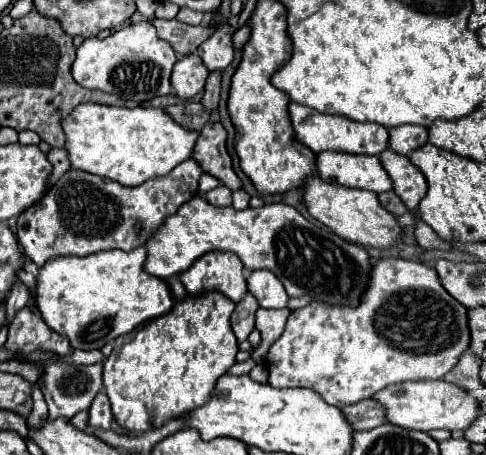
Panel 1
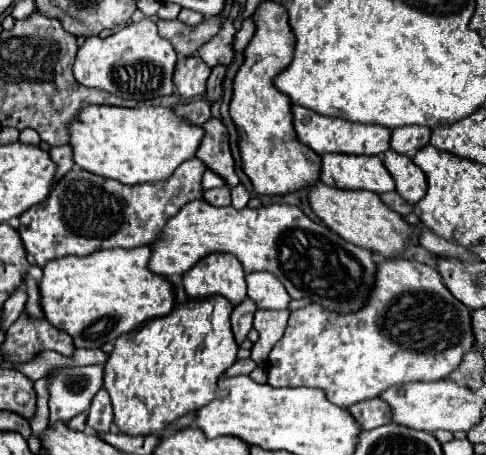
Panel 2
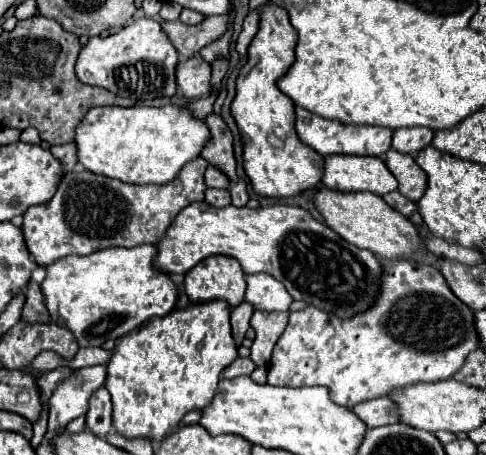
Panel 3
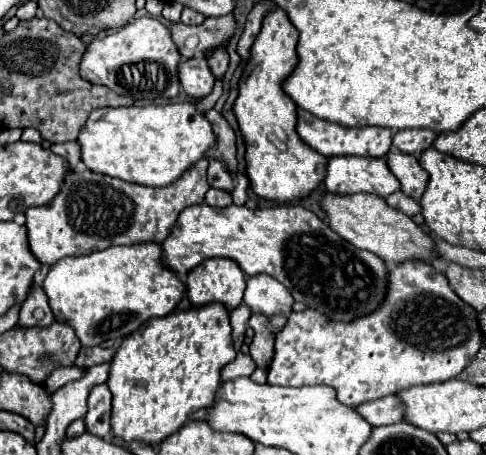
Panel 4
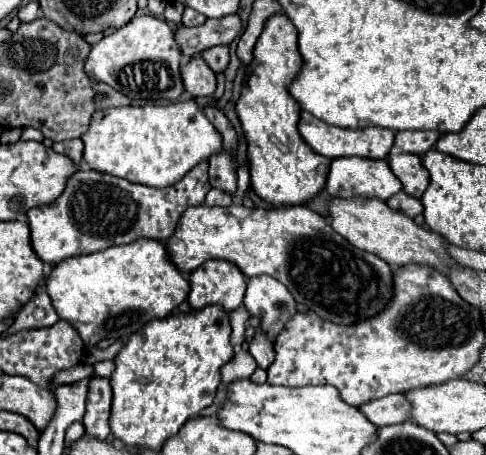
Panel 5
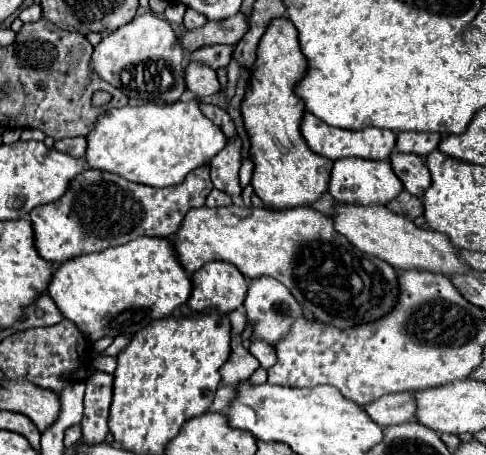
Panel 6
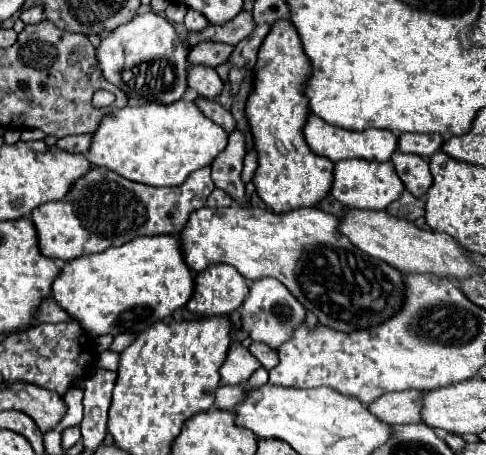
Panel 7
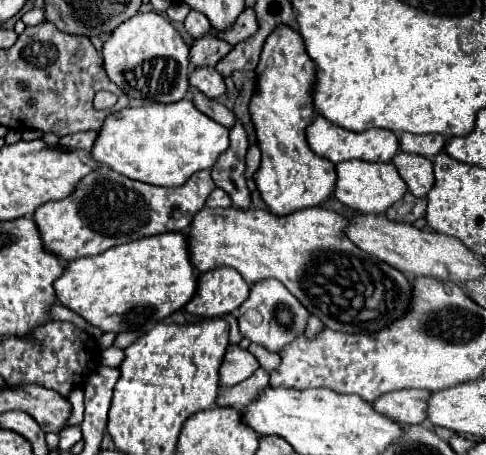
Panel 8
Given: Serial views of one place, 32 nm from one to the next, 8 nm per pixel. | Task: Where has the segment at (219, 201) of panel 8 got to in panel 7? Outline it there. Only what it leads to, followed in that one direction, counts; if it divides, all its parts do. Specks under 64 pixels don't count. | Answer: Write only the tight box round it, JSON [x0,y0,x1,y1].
[206,190,234,208]

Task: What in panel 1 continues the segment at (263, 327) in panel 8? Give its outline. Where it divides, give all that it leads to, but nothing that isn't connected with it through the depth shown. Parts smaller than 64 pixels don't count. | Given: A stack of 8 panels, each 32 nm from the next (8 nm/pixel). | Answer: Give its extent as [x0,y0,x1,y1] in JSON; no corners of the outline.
[248,270,288,308]

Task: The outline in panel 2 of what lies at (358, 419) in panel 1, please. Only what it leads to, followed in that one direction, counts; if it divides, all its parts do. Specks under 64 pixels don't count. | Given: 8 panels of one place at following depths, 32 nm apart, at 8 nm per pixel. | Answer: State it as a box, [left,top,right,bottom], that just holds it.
[346,398,392,430]

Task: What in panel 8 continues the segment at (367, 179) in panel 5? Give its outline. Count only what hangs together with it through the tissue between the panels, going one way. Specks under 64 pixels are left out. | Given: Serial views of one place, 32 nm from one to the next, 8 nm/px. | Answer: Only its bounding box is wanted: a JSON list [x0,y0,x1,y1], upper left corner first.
[334,160,406,214]

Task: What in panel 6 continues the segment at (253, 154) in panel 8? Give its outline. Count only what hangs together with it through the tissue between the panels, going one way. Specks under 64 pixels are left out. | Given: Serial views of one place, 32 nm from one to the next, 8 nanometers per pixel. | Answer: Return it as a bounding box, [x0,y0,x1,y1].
[240,158,254,190]

